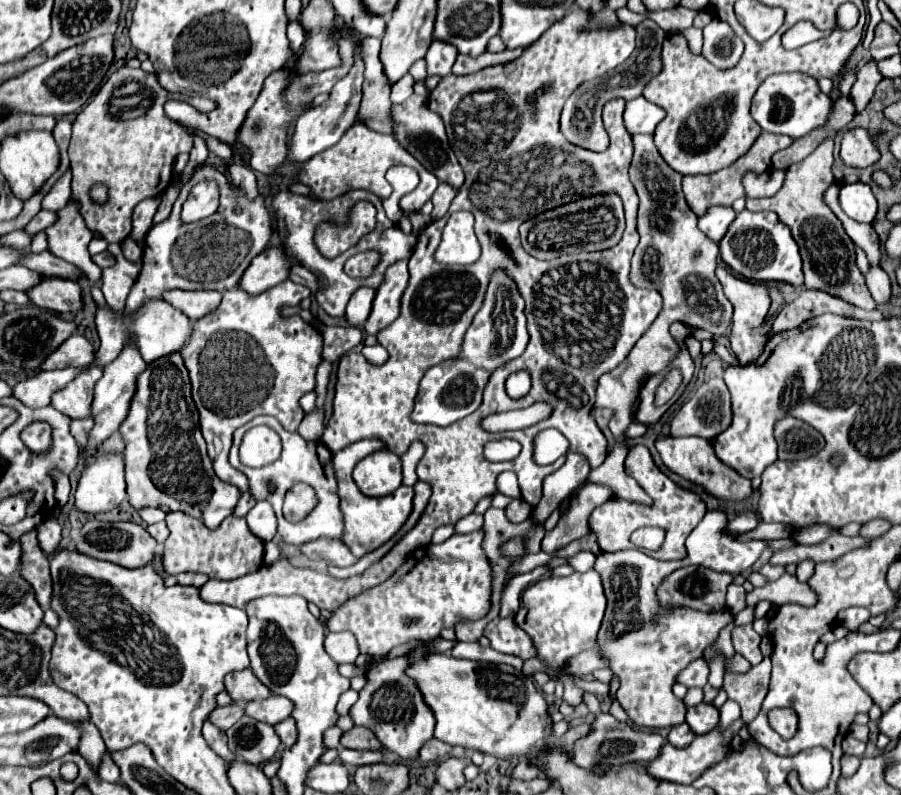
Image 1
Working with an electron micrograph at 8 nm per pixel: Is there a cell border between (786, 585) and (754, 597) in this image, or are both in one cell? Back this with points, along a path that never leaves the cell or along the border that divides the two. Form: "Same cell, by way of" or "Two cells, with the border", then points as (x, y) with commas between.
Same cell, by way of (769, 596)

